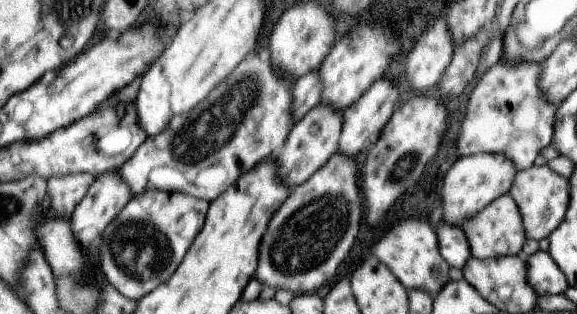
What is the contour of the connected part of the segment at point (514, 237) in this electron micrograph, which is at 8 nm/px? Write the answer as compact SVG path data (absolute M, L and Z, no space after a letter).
M507 192L495 198L470 219L461 223L459 228L467 239L470 255L483 260L486 258L520 255L521 245L525 240L522 218L512 196Z

